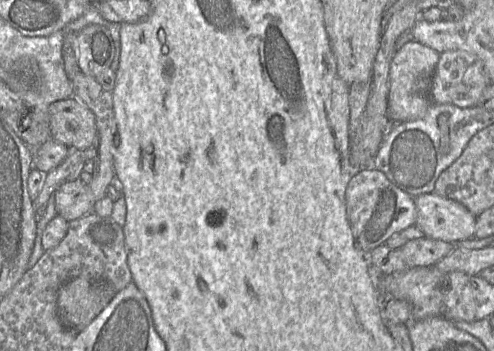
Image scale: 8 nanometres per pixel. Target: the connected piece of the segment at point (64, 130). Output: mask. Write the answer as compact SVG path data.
M76 96L53 102L49 106L51 139L61 142L68 149L85 150L91 146L97 149L97 128L93 112Z

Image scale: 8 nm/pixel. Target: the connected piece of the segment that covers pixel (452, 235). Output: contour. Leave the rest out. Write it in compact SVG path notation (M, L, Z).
M435 192L415 197L416 223L425 237L457 243L475 237L476 220L465 206Z

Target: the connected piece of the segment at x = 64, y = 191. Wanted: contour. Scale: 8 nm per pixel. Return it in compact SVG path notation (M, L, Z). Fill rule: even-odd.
M80 179L63 183L54 193L57 214L68 222L93 213L94 203L89 186Z

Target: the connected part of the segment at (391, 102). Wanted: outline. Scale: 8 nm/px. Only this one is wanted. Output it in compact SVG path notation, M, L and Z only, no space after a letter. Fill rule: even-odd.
M410 41L397 49L389 70L387 116L391 123L421 118L431 105L429 92L440 53L418 41Z

